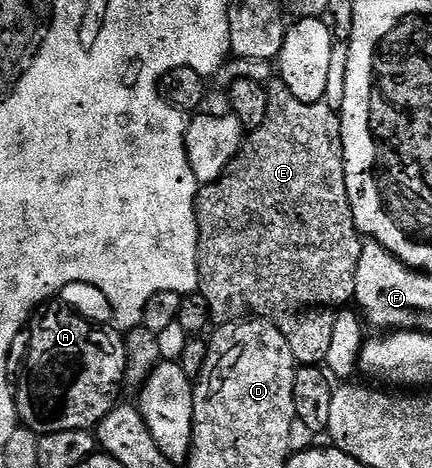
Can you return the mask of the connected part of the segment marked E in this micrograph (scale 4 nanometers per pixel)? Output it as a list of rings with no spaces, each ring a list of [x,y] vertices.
[[[281,79],[273,80],[266,88],[268,114],[262,125],[253,129],[243,139],[242,149],[238,151],[234,161],[226,167],[222,177],[211,184],[201,185],[198,189],[198,291],[204,298],[208,298],[210,318],[215,325],[241,322],[249,316],[266,320],[272,326],[276,326],[276,330],[280,330],[284,338],[288,338],[288,346],[292,346],[292,354],[299,365],[322,366],[325,365],[328,350],[332,346],[332,326],[336,326],[338,313],[349,305],[346,303],[354,300],[356,266],[360,266],[364,240],[354,226],[352,206],[348,202],[341,115],[324,102],[317,104],[300,102]]]

